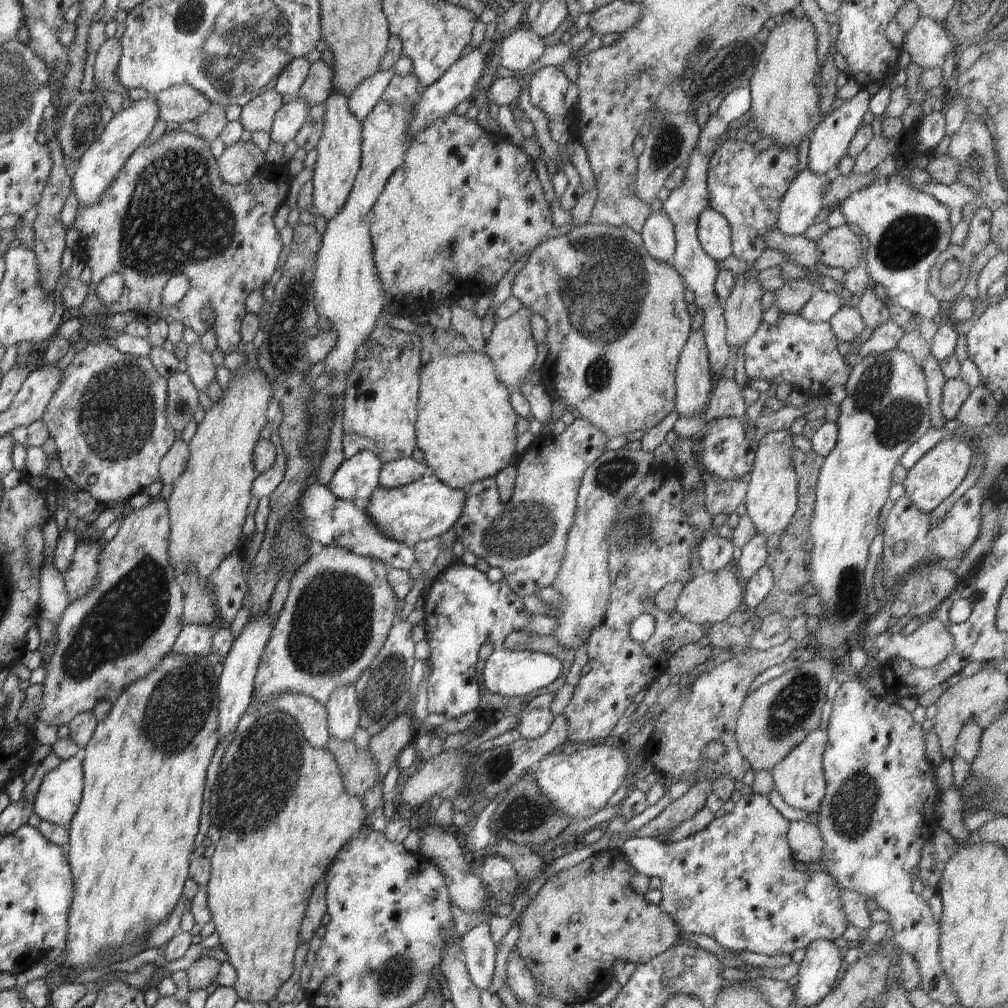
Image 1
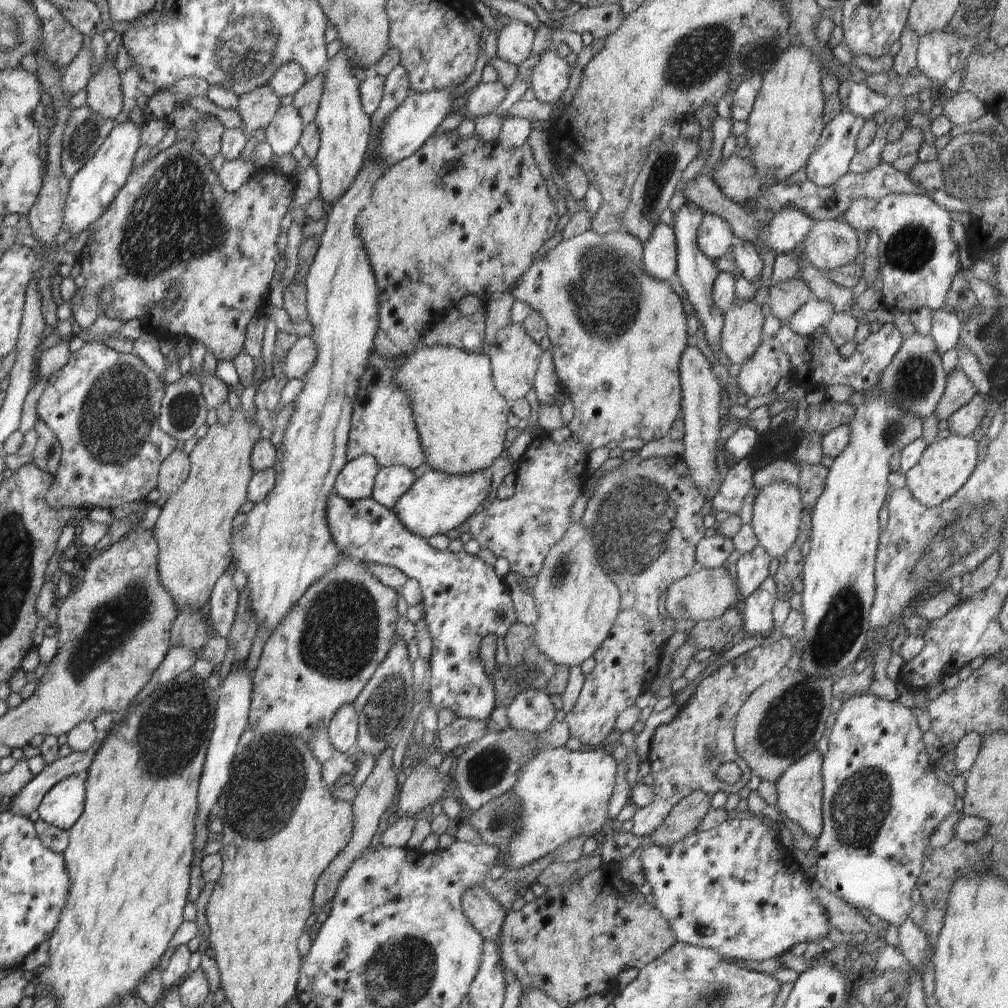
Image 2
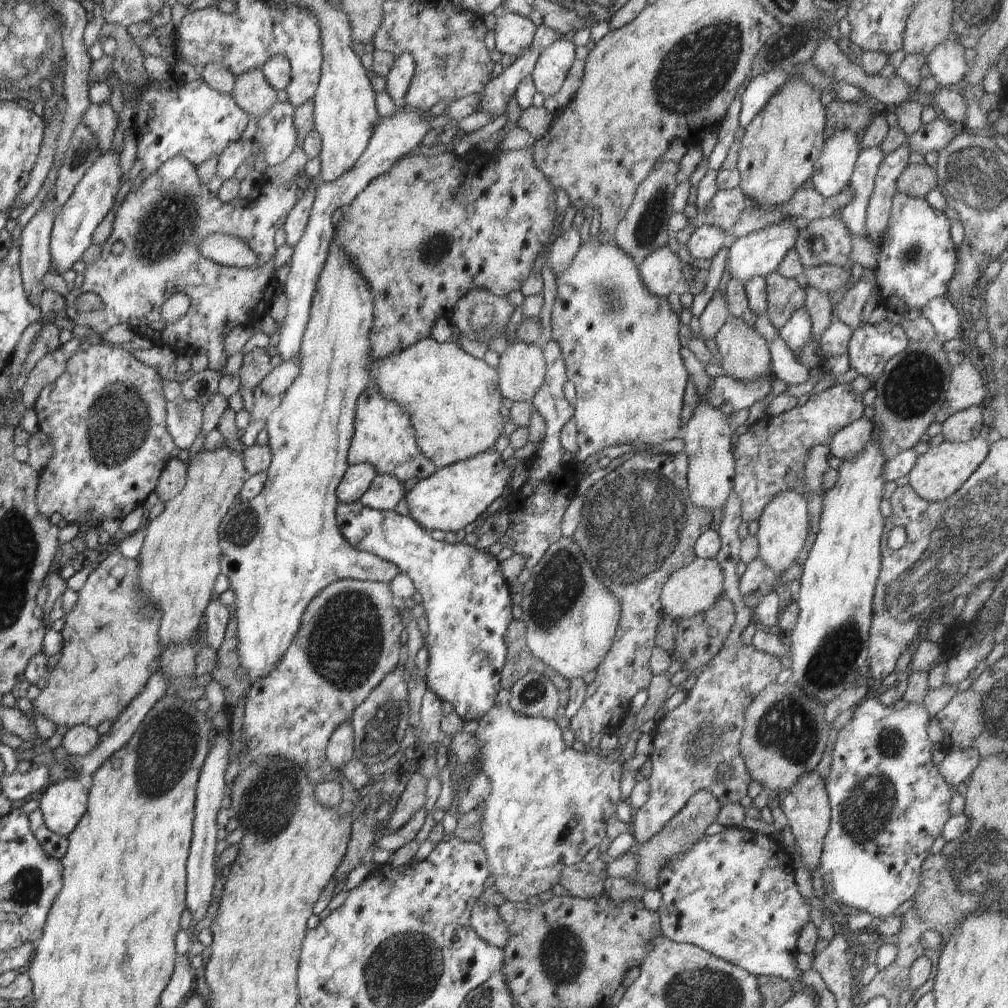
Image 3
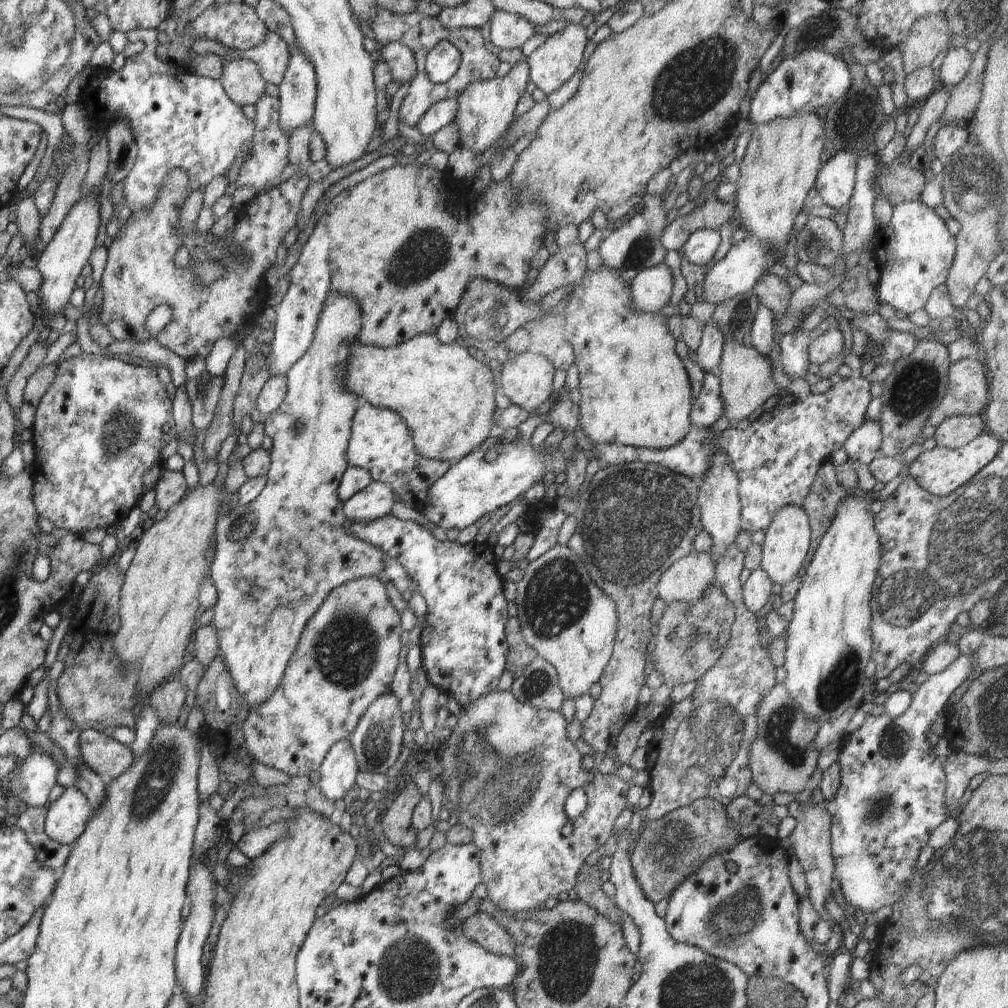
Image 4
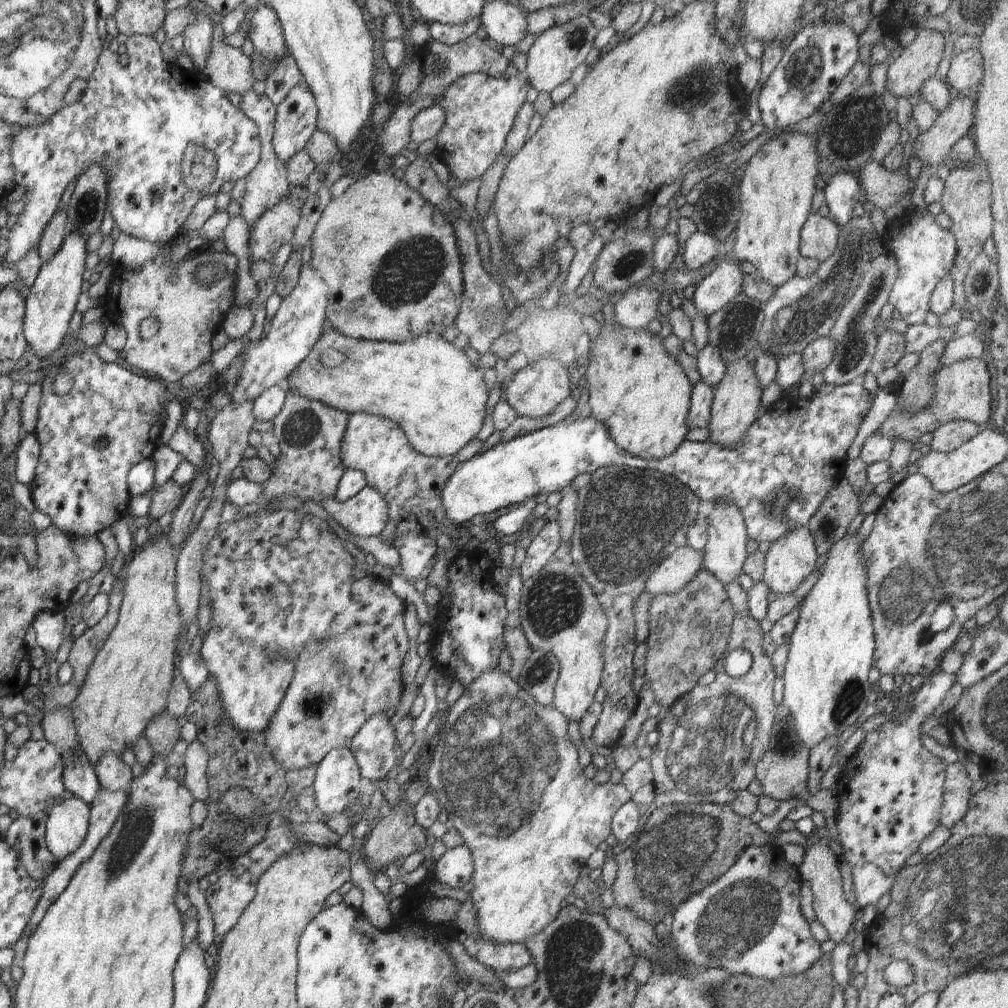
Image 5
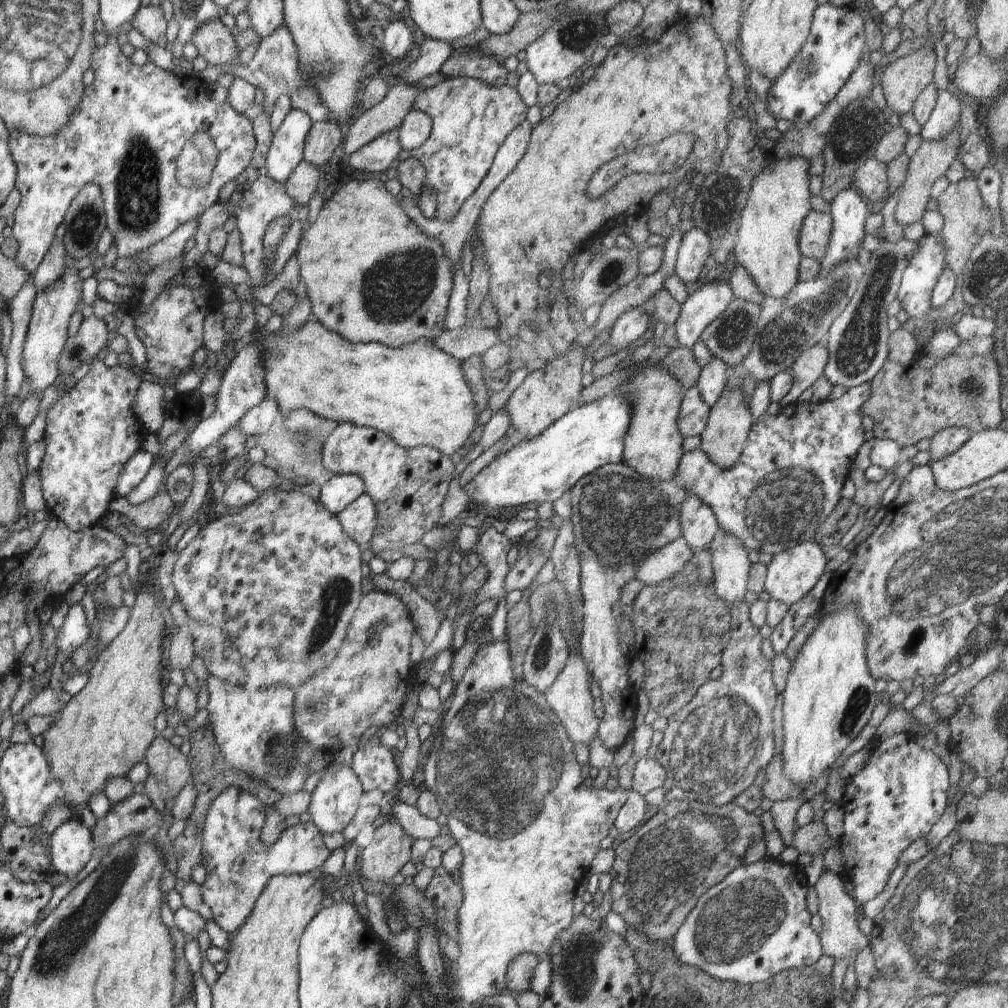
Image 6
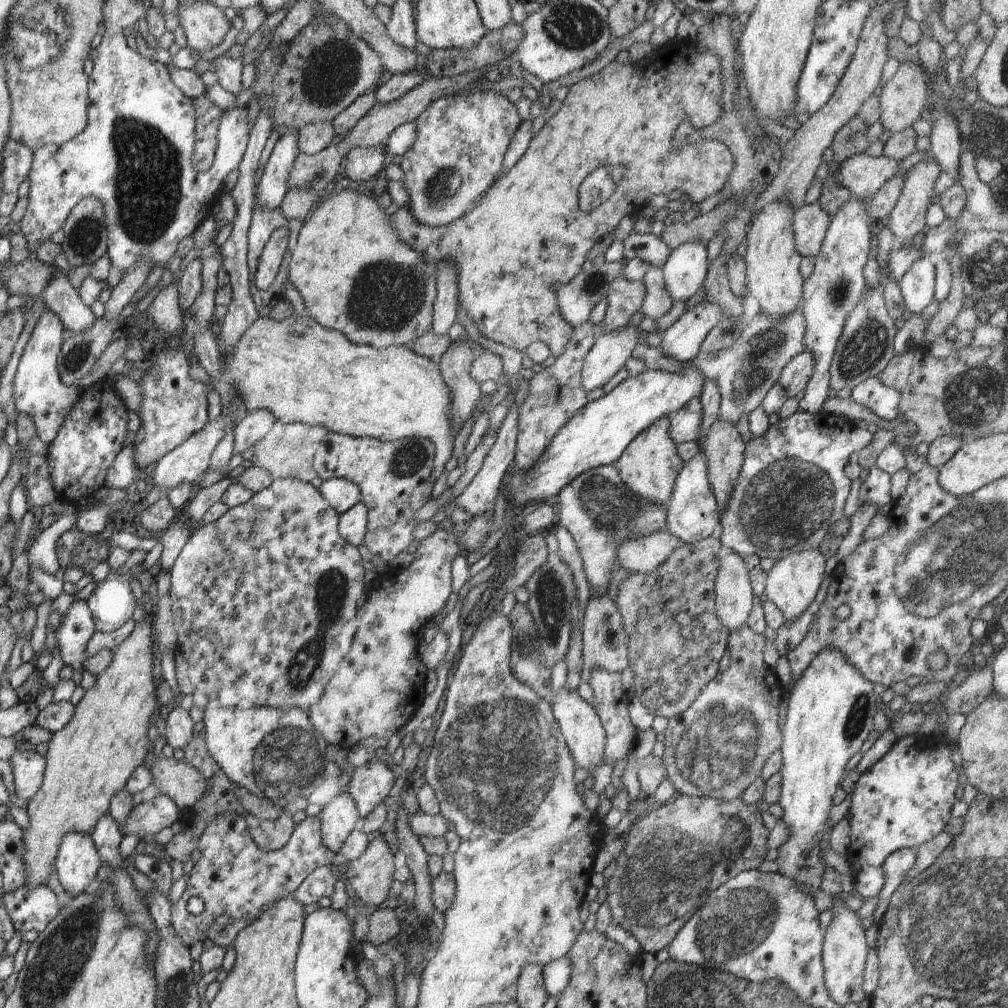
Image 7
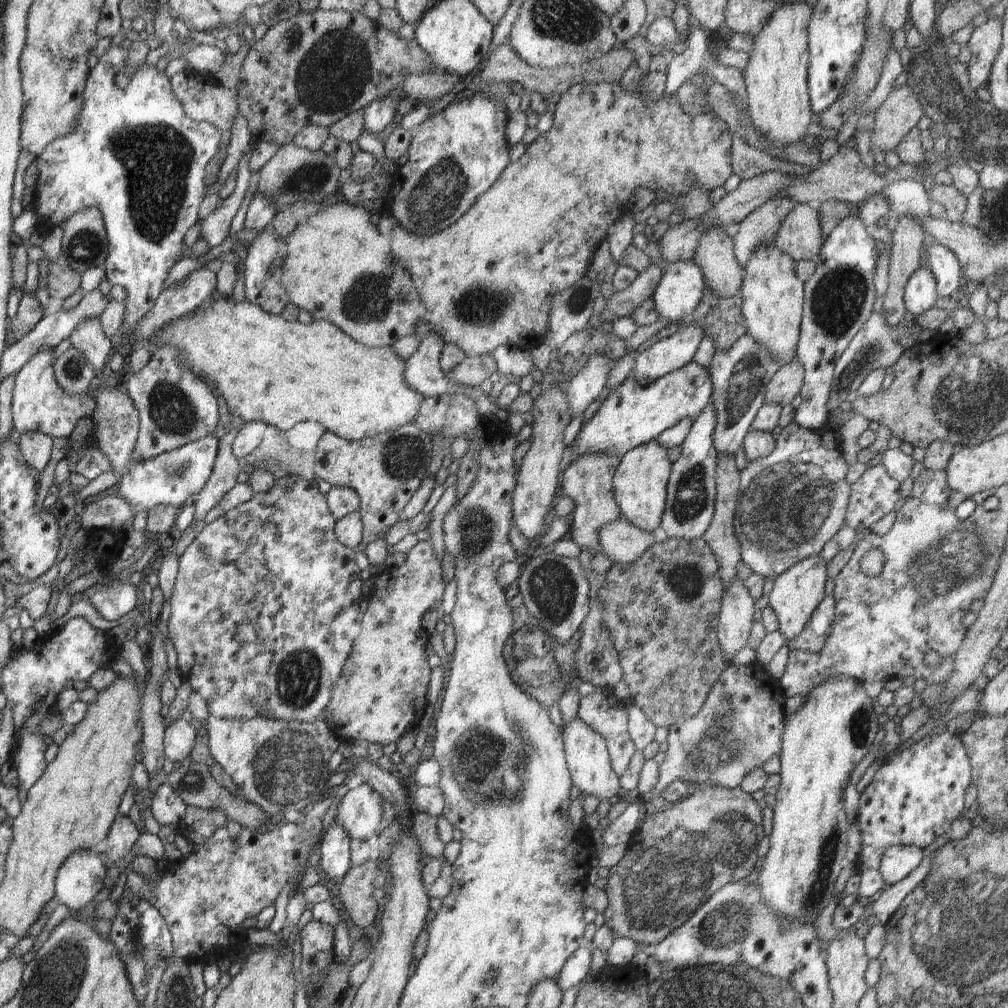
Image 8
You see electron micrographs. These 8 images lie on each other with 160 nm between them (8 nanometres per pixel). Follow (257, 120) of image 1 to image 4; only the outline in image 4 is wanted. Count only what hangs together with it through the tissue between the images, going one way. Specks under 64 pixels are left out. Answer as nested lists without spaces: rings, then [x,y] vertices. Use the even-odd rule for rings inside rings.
[[[244,58],[224,61],[219,82],[226,95],[238,107],[254,105],[265,96],[266,84],[258,72],[258,66]]]

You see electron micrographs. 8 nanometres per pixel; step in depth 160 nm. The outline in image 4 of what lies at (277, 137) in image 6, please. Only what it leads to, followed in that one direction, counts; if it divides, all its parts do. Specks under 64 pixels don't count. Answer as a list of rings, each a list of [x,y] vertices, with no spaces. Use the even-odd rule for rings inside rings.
[[[296,47],[289,57],[283,82],[279,85],[278,124],[286,132],[286,136],[296,132],[296,128],[313,122],[317,98],[316,82],[312,64],[308,64],[304,52]]]

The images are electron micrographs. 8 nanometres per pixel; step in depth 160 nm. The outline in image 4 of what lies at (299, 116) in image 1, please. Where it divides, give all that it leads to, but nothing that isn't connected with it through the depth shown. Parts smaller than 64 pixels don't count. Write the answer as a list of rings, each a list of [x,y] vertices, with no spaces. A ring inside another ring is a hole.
[[[262,96],[254,106],[256,108],[256,116],[253,119],[256,126],[253,140],[254,150],[252,150],[252,156],[245,158],[236,183],[239,187],[252,187],[256,195],[259,195],[264,194],[267,184],[271,183],[288,166],[289,136],[286,136],[286,132],[278,124],[278,108],[280,107],[278,97]]]

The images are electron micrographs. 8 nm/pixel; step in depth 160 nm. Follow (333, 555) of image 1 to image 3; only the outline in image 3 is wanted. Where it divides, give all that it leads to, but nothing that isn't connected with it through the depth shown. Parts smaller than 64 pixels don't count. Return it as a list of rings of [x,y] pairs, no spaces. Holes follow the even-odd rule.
[[[342,579],[327,584],[318,594],[307,604],[304,610],[300,626],[296,636],[291,640],[291,645],[285,652],[284,656],[270,669],[266,676],[252,681],[249,686],[249,692],[245,704],[245,716],[242,728],[242,736],[245,744],[250,748],[250,752],[255,755],[264,755],[271,757],[272,755],[280,755],[286,757],[289,761],[295,762],[299,767],[317,769],[323,767],[325,761],[325,750],[334,729],[340,724],[351,720],[354,709],[362,704],[363,700],[380,684],[385,678],[386,673],[392,672],[398,666],[398,658],[400,652],[400,634],[404,630],[401,616],[398,609],[392,605],[392,588],[386,583],[378,581],[359,581],[356,579]]]

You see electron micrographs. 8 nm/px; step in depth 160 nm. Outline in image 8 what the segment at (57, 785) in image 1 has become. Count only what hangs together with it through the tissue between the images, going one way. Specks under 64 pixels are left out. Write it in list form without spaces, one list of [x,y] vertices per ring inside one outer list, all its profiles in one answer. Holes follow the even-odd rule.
[[[94,849],[74,850],[58,870],[55,897],[60,908],[77,912],[100,893],[108,868]]]

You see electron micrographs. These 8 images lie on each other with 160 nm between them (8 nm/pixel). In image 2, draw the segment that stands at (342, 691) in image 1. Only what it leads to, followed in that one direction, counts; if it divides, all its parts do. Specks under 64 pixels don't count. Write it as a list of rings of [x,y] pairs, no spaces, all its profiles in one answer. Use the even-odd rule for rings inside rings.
[[[346,703],[334,713],[326,731],[335,749],[348,752],[352,750],[357,740],[358,729],[358,713],[355,706],[353,703]]]

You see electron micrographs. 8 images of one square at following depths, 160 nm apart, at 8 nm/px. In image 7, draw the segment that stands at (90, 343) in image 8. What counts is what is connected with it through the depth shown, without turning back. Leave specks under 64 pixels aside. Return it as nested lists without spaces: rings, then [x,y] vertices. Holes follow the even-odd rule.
[[[61,269],[60,274],[50,280],[46,290],[40,292],[39,298],[44,300],[48,310],[60,318],[66,330],[78,334],[88,330],[98,320],[79,294],[80,291],[69,282],[67,272]]]

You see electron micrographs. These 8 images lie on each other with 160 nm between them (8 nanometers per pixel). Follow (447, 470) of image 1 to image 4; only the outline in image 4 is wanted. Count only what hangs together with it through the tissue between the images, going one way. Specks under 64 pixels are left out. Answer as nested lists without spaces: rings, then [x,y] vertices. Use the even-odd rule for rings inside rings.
[[[418,335],[395,347],[382,348],[374,345],[363,345],[360,342],[354,342],[349,347],[349,359],[347,360],[347,371],[345,376],[345,389],[353,392],[358,398],[364,397],[371,405],[375,407],[385,408],[397,412],[408,425],[413,436],[413,441],[417,453],[427,459],[438,459],[439,461],[450,462],[456,458],[465,457],[469,452],[478,448],[486,438],[495,421],[492,418],[495,409],[495,394],[499,390],[496,385],[495,377],[488,363],[482,363],[472,357],[461,341],[452,344],[442,344],[436,335]]]

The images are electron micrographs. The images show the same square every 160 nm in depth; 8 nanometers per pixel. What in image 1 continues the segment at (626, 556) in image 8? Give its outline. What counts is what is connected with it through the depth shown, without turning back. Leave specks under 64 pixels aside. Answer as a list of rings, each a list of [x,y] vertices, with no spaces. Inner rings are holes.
[[[726,569],[712,573],[696,572],[679,595],[675,612],[680,614],[683,620],[696,625],[723,622],[730,614],[738,611],[744,599],[743,583],[736,578],[734,570]]]

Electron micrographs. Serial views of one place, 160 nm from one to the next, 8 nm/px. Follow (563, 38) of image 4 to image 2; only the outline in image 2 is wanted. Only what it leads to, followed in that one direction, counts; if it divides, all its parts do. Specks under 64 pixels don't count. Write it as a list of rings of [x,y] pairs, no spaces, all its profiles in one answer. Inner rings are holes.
[[[555,48],[546,51],[531,76],[535,98],[541,103],[556,103],[568,88],[571,70],[566,59],[560,58]]]

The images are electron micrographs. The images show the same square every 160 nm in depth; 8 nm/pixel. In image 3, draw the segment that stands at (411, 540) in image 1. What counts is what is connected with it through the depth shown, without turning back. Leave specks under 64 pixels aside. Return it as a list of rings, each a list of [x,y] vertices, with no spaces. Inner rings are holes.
[[[494,448],[468,460],[439,468],[432,476],[419,480],[405,494],[409,516],[431,533],[458,532],[484,514],[486,508],[502,494],[511,477],[511,469],[500,462],[500,454]]]

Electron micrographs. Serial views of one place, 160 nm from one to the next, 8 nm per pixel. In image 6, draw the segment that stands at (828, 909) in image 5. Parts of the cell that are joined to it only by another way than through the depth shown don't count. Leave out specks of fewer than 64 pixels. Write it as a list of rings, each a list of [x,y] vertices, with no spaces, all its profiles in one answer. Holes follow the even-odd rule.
[[[823,872],[818,882],[814,885],[816,894],[818,894],[818,914],[822,916],[824,928],[819,933],[822,954],[832,957],[836,960],[850,960],[852,951],[862,951],[870,946],[870,940],[865,936],[859,928],[856,921],[856,912],[859,903],[850,897],[844,890],[844,880],[842,875],[834,874],[834,872]]]

